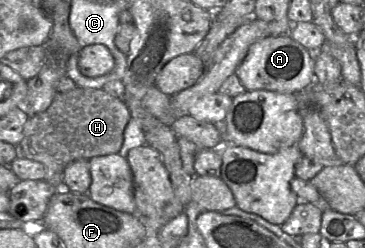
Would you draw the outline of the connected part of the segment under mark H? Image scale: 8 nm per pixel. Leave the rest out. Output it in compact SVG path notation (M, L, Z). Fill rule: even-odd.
M77 86L71 91L58 91L45 111L30 115L24 125L18 150L27 159L43 164L46 171L44 180L62 190L64 169L72 161L120 152L130 118L125 103L104 89Z

